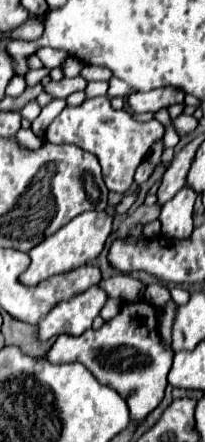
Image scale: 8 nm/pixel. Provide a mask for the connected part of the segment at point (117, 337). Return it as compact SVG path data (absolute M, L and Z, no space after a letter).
M137 301L123 305L119 315L111 321L105 321L103 327L97 331L89 329L79 337L59 335L47 355L47 361L83 363L99 383L113 387L125 399L129 407L129 421L141 425L163 399L173 355L175 353L171 345L165 343L157 331L155 309L147 301Z

